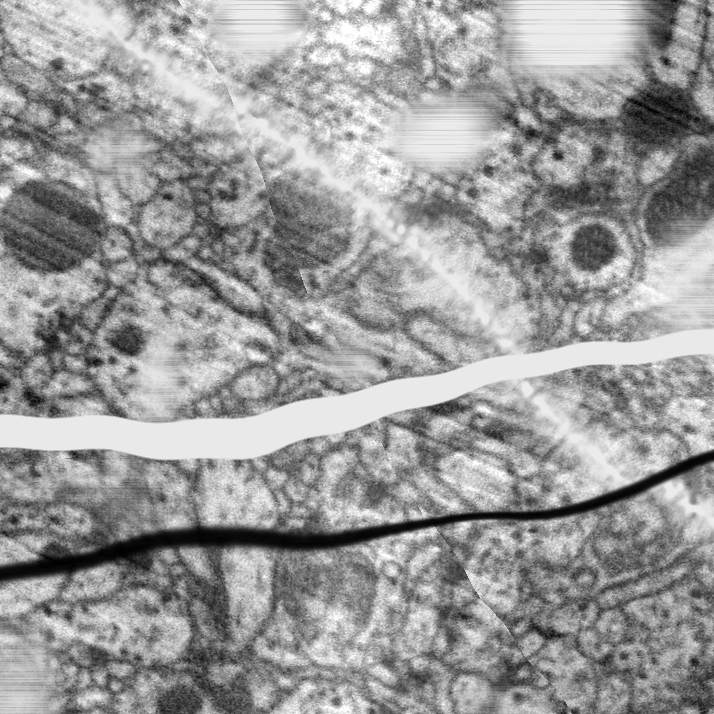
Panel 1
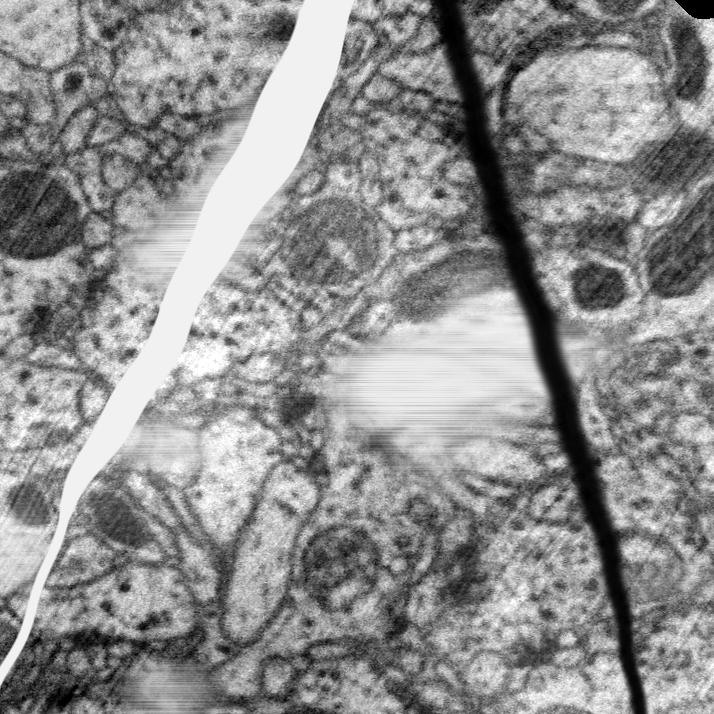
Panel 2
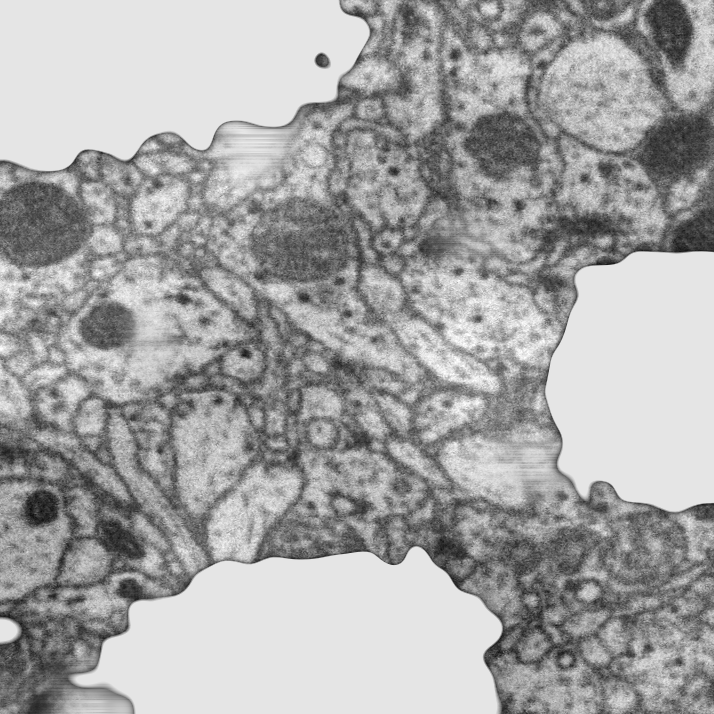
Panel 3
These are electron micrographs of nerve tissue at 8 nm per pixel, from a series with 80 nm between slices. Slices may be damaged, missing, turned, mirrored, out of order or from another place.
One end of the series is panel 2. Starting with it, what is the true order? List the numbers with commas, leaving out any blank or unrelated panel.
2, 1, 3

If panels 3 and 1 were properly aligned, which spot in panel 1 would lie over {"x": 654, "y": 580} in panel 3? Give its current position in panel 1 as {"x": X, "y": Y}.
{"x": 651, "y": 563}

